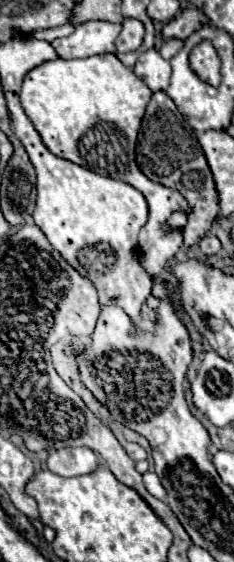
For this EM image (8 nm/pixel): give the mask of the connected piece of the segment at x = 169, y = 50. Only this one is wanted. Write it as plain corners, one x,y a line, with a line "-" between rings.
172,38
172,40
166,40
166,42
162,42
162,46
160,46
160,54
166,58
166,60
170,60
180,48
182,48
182,40
176,40
176,38

